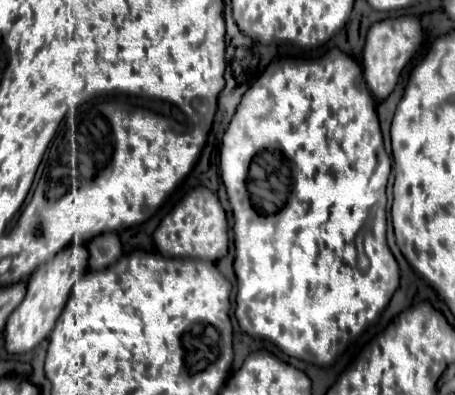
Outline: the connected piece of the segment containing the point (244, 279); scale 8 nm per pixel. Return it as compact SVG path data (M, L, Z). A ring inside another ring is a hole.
M340 49L328 51L320 59L310 61L274 61L266 67L264 75L246 91L242 97L242 103L238 105L230 125L226 127L222 149L220 149L220 171L222 171L222 183L226 187L232 211L234 211L234 245L236 245L236 261L234 271L238 279L238 297L236 297L236 319L244 333L248 333L254 339L270 341L274 343L282 353L292 355L300 361L328 367L336 363L336 357L340 355L340 339L350 337L350 333L362 333L372 323L380 319L384 309L390 303L390 297L398 289L398 263L394 255L388 249L386 243L386 187L390 179L392 159L384 149L380 123L376 115L376 101L372 93L368 91L362 67L342 53ZM364 255L366 267L360 267L358 257Z

